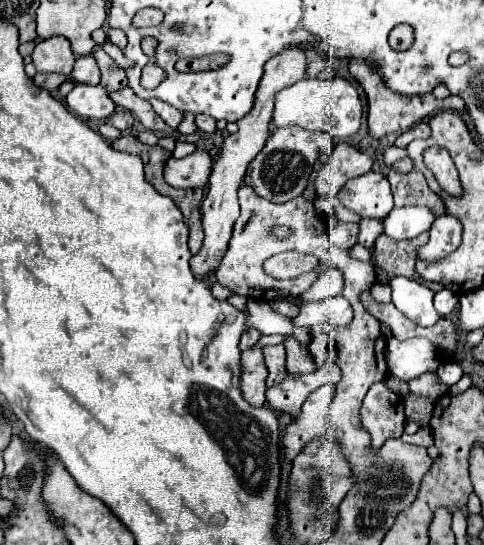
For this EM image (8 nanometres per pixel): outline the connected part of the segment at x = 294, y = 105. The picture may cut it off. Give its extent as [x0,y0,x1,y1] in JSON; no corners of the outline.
[274,76,362,140]

